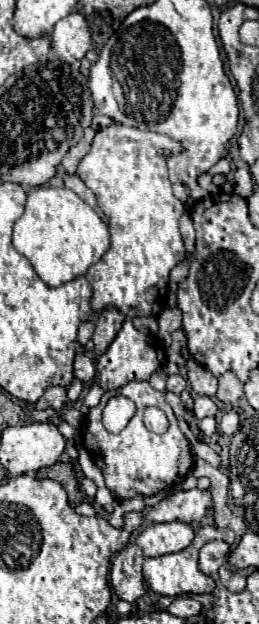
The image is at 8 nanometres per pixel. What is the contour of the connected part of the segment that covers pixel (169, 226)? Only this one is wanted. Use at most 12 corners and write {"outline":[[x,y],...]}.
{"outline":[[98,130],[78,176],[110,220],[92,314],[166,308],[186,250],[164,134]]}

